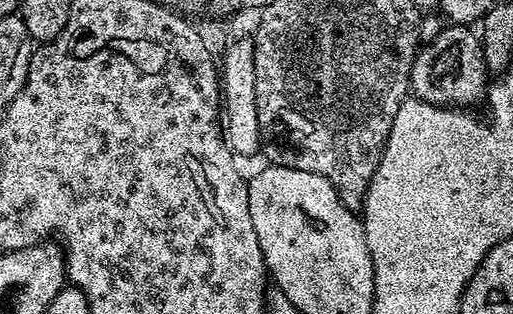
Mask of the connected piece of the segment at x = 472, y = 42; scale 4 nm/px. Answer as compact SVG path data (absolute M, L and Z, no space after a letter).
M445 24L429 43L426 41L418 49L409 77L413 98L439 106L465 104L461 102L486 97L491 85L491 71L483 56L480 37L469 30L472 29L465 24Z

